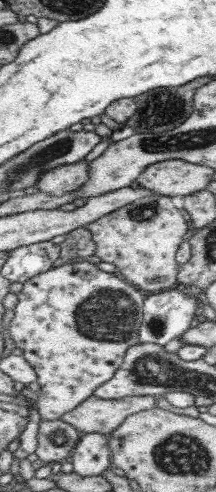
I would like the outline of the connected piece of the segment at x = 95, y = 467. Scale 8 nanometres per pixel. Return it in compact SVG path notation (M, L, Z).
M83 434L71 458L73 471L78 474L84 476L102 474L113 465L109 435Z

